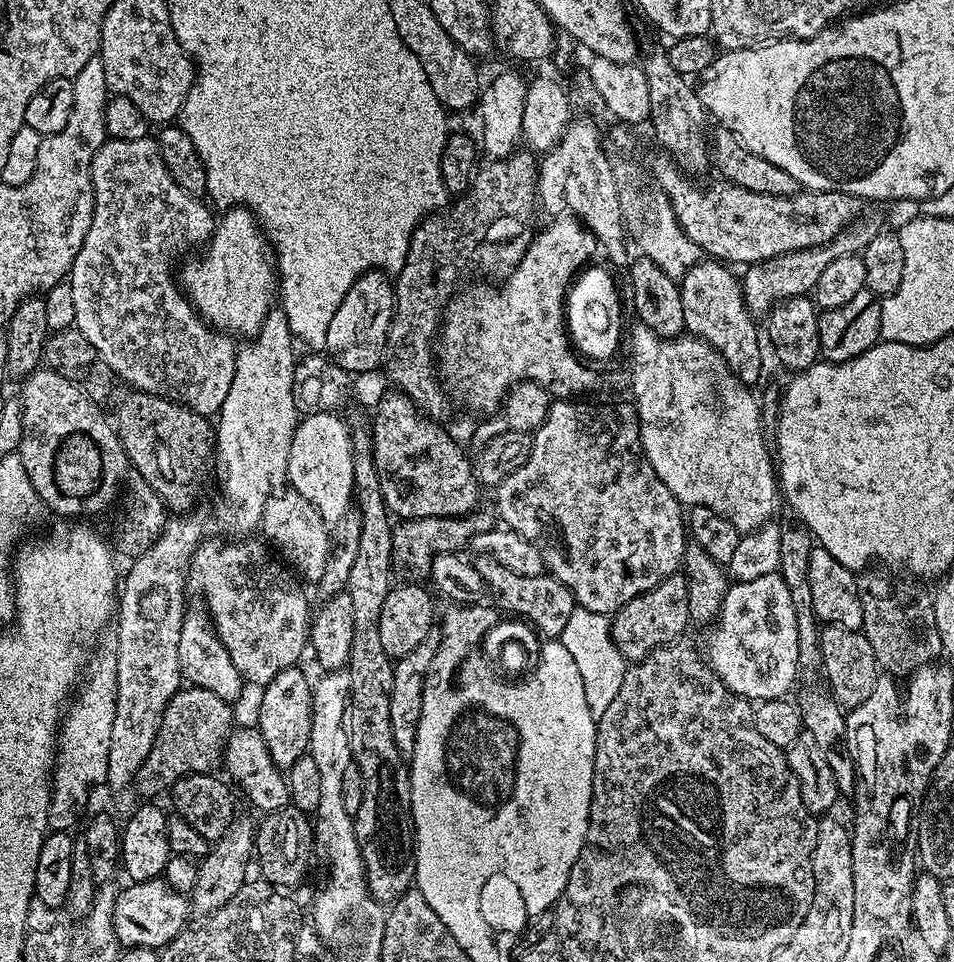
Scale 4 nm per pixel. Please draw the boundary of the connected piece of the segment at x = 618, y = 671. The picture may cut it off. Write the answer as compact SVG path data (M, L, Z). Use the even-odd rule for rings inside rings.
M576 607L566 622L566 630L558 639L566 650L574 657L574 666L578 666L578 674L582 674L582 690L586 690L586 706L590 706L590 714L596 720L606 714L610 702L618 698L618 689L622 686L622 678L626 671L626 661L612 637L612 621L605 613Z

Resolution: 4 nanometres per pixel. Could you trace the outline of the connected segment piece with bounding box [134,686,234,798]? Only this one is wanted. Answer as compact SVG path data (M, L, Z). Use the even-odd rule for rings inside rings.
M181 687L170 698L154 746L136 772L135 791L140 791L144 798L156 798L159 792L167 793L183 776L215 773L221 767L224 747L234 731L232 708L229 701L218 698L211 690Z

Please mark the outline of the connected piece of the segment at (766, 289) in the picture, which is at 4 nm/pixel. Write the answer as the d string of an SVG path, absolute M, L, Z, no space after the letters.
M864 214L822 246L814 246L806 250L790 250L786 254L778 254L774 258L766 258L757 264L747 265L743 269L744 276L742 272L740 280L746 310L754 318L766 318L781 300L786 300L793 294L808 296L815 288L819 276L825 272L826 266L834 262L834 258L846 258L863 253L864 248L870 246L870 242L874 242L874 238L881 230L882 224L879 224L874 217Z

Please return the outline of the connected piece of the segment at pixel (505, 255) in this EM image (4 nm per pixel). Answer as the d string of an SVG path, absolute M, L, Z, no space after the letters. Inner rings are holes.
M517 150L506 160L489 159L484 163L477 167L476 177L472 179L471 186L465 190L463 196L455 197L451 201L447 211L443 214L426 216L420 221L410 238L402 270L394 276L396 305L390 330L386 334L382 372L388 375L388 380L392 383L389 385L395 391L402 393L403 396L409 396L417 408L429 418L440 418L448 408L449 393L438 375L433 341L437 339L444 310L458 291L458 285L461 283L460 275L467 268L477 268L484 275L481 277L507 278L526 254L534 235L532 223L536 220L536 208L538 212L537 157L531 151Z

